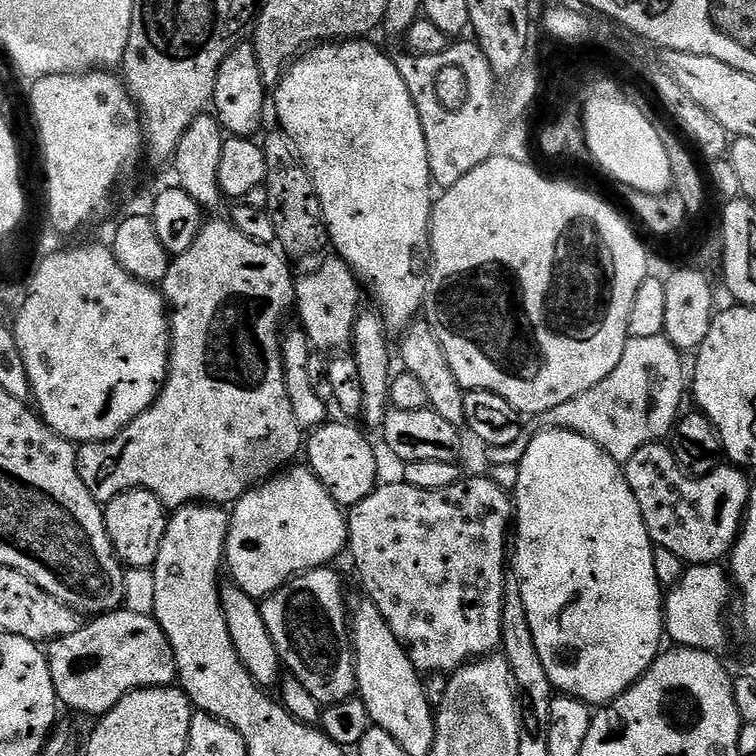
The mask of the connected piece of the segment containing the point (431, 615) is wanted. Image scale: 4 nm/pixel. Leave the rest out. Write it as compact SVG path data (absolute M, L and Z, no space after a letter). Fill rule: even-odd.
M484 476L461 478L454 486L446 486L446 490L418 490L418 486L410 486L403 482L397 484L381 483L362 502L358 502L347 513L348 543L347 551L352 551L352 560L356 563L356 572L360 575L360 584L364 587L363 595L378 606L382 618L394 630L394 638L406 650L410 662L414 662L416 671L421 674L440 672L451 674L466 663L481 656L493 655L501 647L502 638L502 602L504 601L504 539L509 539L510 525L514 520L514 504L508 496L492 480Z

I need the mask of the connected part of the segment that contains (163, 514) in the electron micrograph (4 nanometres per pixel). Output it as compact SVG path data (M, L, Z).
M131 488L103 505L106 534L114 546L116 556L125 569L144 568L150 570L162 550L162 538L166 538L169 509L160 499L145 488Z

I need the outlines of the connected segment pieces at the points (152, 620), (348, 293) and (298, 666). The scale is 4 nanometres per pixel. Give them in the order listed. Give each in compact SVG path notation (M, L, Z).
M124 611L89 619L74 634L59 636L47 645L56 698L63 707L65 704L76 712L99 718L134 690L167 688L177 683L174 650L156 617L147 611Z
M325 259L315 268L305 271L301 275L304 277L296 280L294 305L295 315L300 315L299 327L308 335L313 349L324 354L336 354L351 345L352 331L356 325L358 309L361 307L360 292L362 296L362 285L352 273L352 267L342 259L331 259Z
M332 566L309 568L286 581L271 596L265 596L260 604L260 613L266 622L266 630L270 630L270 638L274 638L281 665L296 676L298 682L302 682L302 686L306 686L306 690L310 690L310 694L314 694L322 706L350 700L357 695L356 658L352 655L350 635L350 604L344 601L344 584L334 569Z

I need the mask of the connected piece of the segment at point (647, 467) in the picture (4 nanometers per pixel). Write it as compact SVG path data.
M657 442L642 446L642 450L638 450L638 454L634 454L634 458L630 458L627 464L623 465L623 470L624 477L630 482L630 490L634 490L634 498L638 498L646 530L655 547L666 547L673 551L688 566L715 564L731 553L736 539L740 536L744 511L748 509L750 481L749 473L745 469L739 466L721 466L710 474L693 478L676 461L671 447L667 443Z

